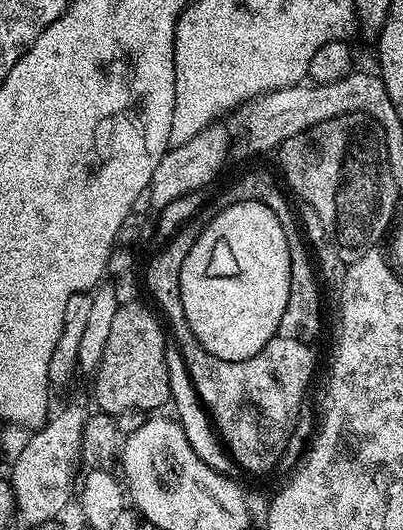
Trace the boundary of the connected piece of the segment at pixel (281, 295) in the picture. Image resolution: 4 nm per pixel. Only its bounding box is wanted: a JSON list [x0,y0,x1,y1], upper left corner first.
[181,197,291,361]

